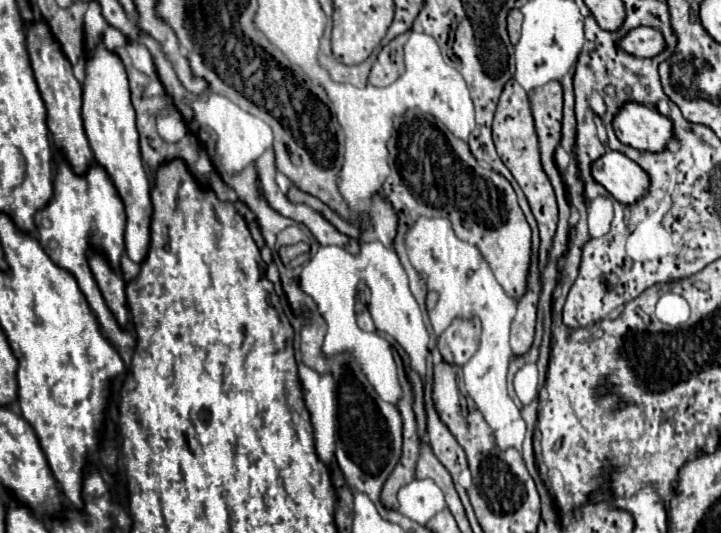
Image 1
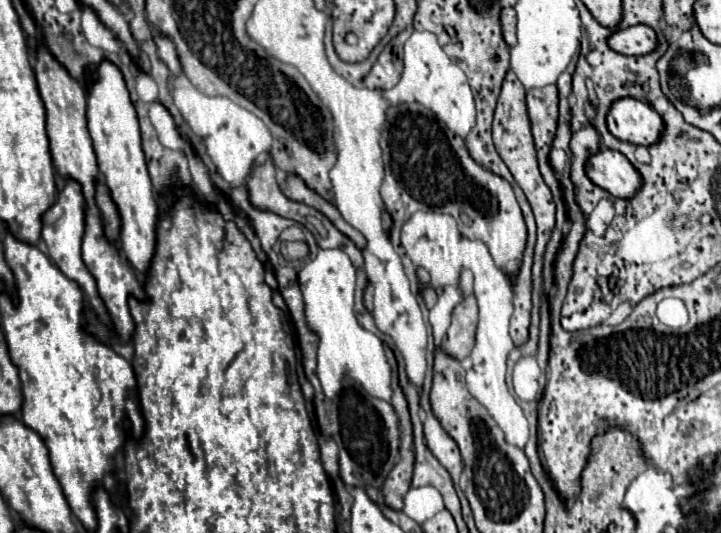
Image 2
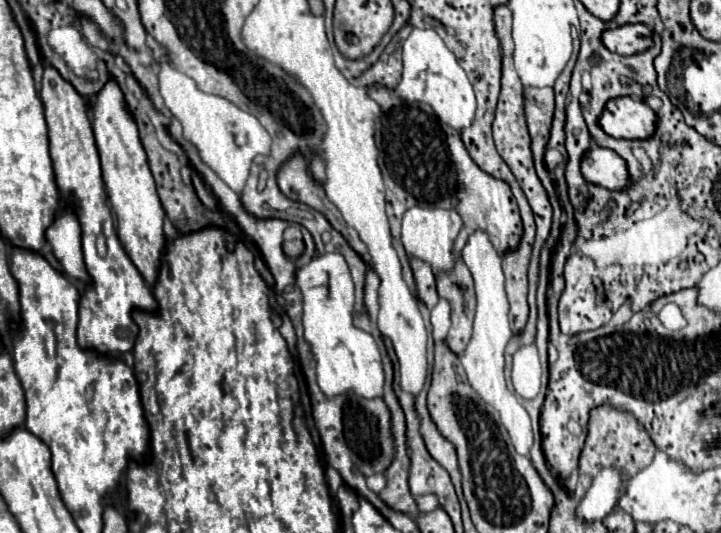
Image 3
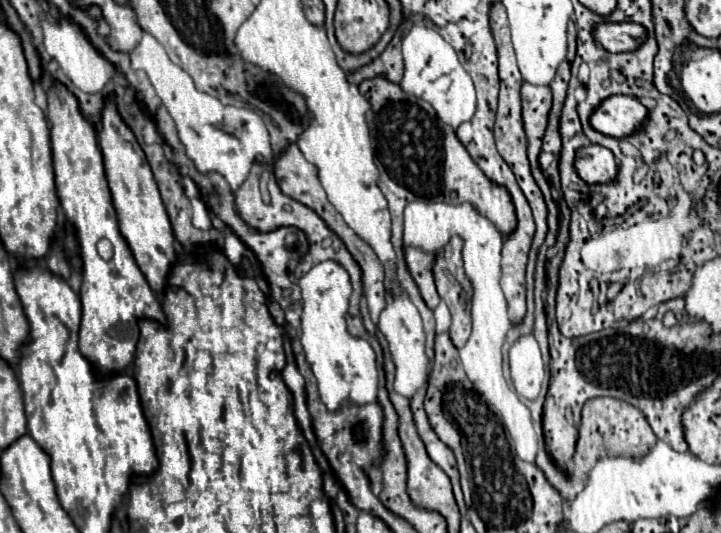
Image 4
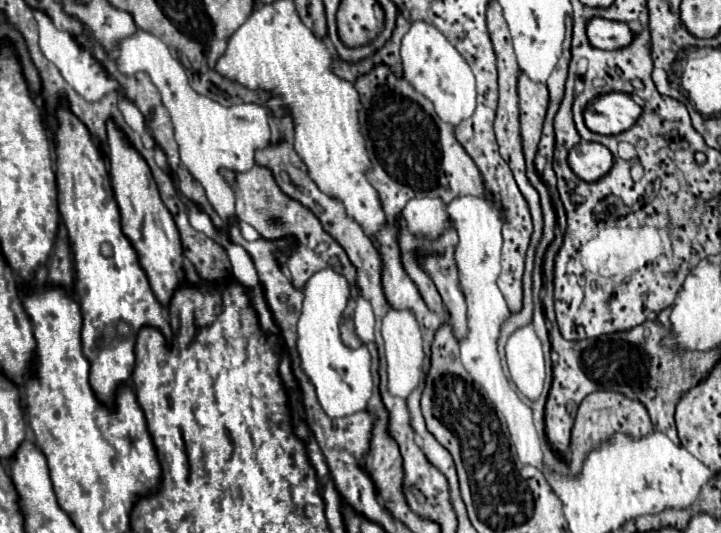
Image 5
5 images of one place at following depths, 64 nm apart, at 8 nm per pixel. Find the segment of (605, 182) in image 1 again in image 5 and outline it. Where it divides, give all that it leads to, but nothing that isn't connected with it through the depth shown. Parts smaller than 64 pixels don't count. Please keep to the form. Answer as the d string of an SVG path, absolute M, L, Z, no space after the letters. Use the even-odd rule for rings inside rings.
M582 140L570 150L568 164L578 178L586 182L596 182L612 168L612 154L606 146L598 142Z

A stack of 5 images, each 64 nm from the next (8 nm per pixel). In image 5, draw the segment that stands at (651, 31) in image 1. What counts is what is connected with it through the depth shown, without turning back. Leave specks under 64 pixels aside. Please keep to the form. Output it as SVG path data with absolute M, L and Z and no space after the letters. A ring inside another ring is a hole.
M596 16L586 24L586 36L594 48L618 50L628 46L634 34L624 22L612 22L612 20Z

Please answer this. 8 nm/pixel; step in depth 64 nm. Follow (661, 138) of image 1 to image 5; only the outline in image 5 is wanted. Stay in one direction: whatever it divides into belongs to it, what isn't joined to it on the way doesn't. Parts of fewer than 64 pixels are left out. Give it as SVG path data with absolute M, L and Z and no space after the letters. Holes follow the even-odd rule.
M622 92L600 94L584 110L586 126L596 134L620 134L640 116L642 108Z

